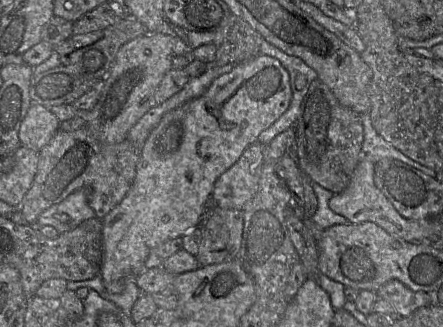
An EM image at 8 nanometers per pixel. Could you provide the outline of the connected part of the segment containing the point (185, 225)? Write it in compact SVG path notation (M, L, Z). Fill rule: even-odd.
M260 54L246 62L239 63L233 69L217 77L198 98L183 104L165 113L159 123L153 128L139 149L139 161L136 166L136 174L131 187L121 202L102 218L102 261L99 276L102 278L106 293L121 293L128 279L135 278L144 271L145 262L152 249L157 248L163 242L176 237L182 237L191 230L201 226L202 216L211 205L214 184L218 177L234 165L243 154L244 150L258 141L260 134L277 121L288 109L292 99L292 89L288 71L279 60L271 56Z

